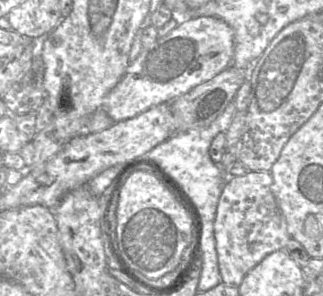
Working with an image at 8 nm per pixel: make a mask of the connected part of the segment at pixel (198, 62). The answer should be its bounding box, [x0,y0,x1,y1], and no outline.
[102,16,234,123]

